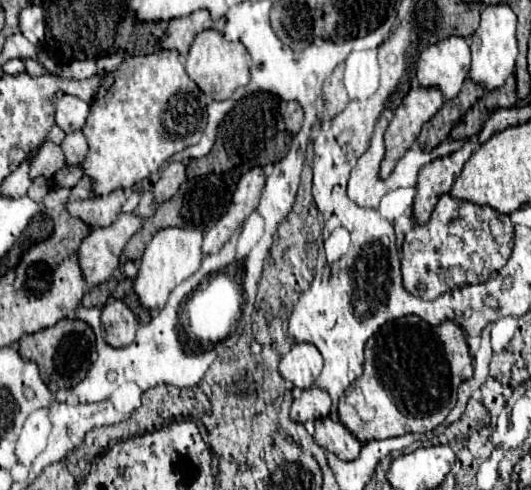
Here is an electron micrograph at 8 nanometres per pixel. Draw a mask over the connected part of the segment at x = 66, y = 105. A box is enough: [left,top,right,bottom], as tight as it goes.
[57,96,89,134]

